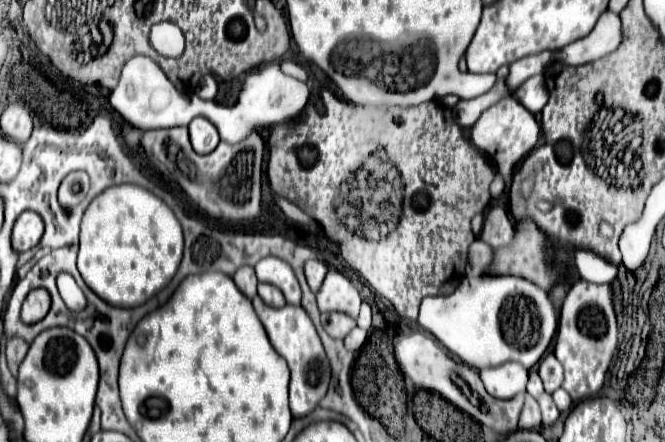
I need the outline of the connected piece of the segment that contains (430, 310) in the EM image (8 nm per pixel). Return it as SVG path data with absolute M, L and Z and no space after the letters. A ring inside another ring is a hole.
M472 276L464 278L450 296L424 298L418 324L472 368L482 370L504 362L520 362L530 370L550 346L558 316L548 294L524 278Z

